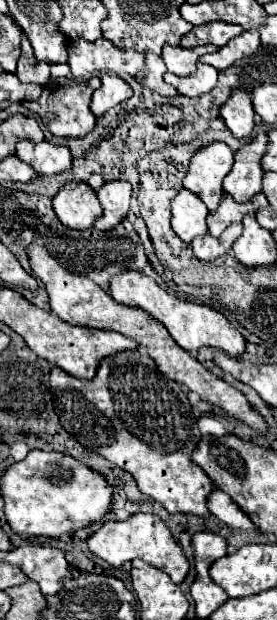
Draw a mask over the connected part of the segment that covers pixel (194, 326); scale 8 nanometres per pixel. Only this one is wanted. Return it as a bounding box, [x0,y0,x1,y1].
[111,271,247,357]

